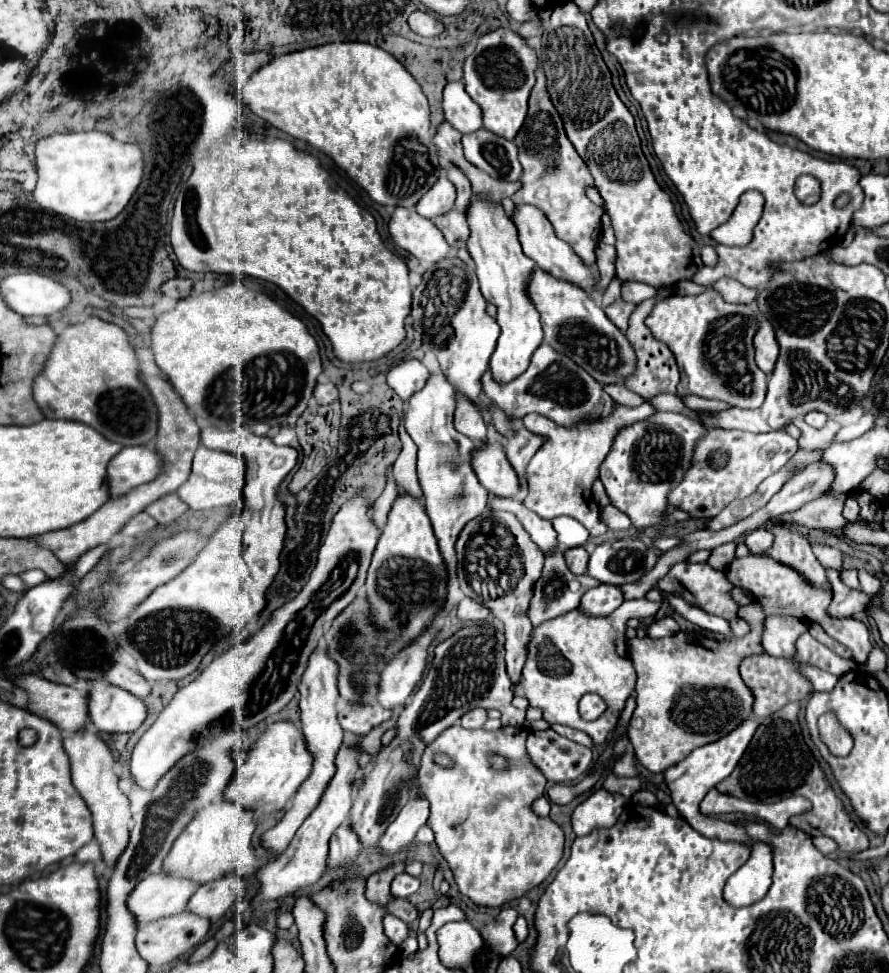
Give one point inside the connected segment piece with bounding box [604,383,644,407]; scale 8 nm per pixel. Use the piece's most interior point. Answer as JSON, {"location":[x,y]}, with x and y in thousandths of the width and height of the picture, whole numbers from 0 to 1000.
{"location":[696,404]}

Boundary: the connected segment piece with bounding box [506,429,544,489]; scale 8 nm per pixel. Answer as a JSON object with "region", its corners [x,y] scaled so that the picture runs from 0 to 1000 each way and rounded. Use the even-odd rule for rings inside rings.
{"region":[[[585,441],[580,443],[569,457],[569,470],[574,474],[574,478],[578,480],[580,488],[585,488],[587,494],[587,503],[592,501],[592,478],[598,472],[598,468],[607,461],[612,451],[607,451],[605,447],[596,445],[594,441]]]}

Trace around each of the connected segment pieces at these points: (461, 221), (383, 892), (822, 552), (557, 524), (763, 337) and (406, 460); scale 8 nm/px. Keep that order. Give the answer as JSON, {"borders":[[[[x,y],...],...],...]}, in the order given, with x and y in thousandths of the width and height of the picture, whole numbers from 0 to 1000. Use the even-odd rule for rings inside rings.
{"borders":[[[[504,217],[499,221],[495,221],[493,225],[488,225],[490,233],[497,237],[502,250],[506,254],[524,254],[524,246],[526,246],[526,229],[522,219],[517,217]]],[[[457,885],[445,887],[443,891],[436,891],[436,893],[427,895],[427,897],[416,899],[412,903],[412,922],[416,926],[425,928],[425,930],[434,930],[439,926],[439,922],[441,922],[441,918],[439,918],[439,905],[441,905],[443,899],[448,899],[448,897],[454,895],[454,889],[457,889]]],[[[916,560],[913,564],[927,585],[940,585],[943,589],[947,589],[947,568],[943,564],[936,564],[929,560]]],[[[628,531],[621,535],[621,540],[628,548],[628,558],[632,564],[652,562],[661,556],[661,546],[655,542],[655,538],[643,531]]],[[[862,328],[853,330],[850,338],[850,348],[848,348],[848,359],[850,359],[850,373],[857,381],[868,383],[873,369],[875,369],[875,355],[871,346],[871,338]]],[[[454,431],[450,435],[450,453],[452,453],[452,466],[448,470],[448,474],[443,476],[443,490],[445,490],[445,496],[457,503],[459,507],[466,507],[466,509],[475,509],[472,507],[472,498],[470,498],[470,492],[468,492],[468,457],[466,453],[461,451],[461,447],[457,445],[457,439],[454,439]]]]}

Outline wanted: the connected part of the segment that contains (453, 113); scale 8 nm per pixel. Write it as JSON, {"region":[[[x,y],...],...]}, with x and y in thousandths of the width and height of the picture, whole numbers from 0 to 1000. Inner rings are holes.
{"region":[[[508,83],[499,89],[499,118],[517,137],[531,137],[542,131],[540,110],[522,94],[520,83]]]}

